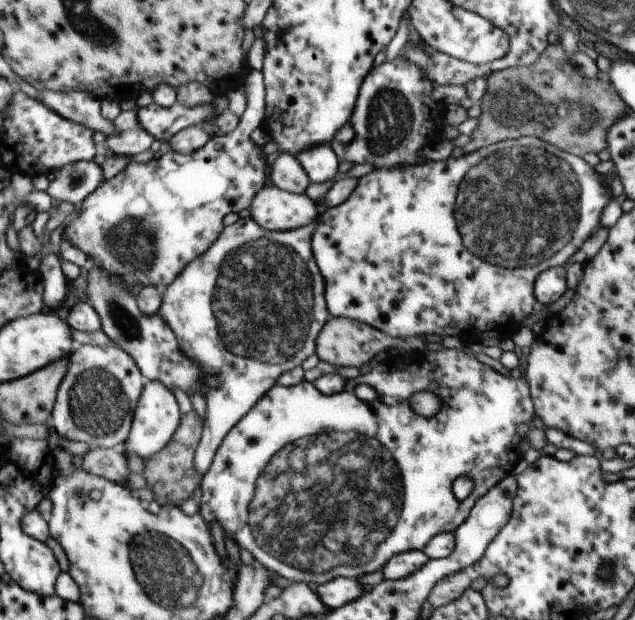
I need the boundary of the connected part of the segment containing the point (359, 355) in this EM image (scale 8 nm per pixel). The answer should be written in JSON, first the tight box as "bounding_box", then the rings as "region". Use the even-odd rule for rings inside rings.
{"bounding_box":[316,317,425,370],"region":[[[330,317],[325,326],[319,331],[316,340],[317,356],[320,360],[325,360],[325,362],[329,362],[337,368],[356,366],[364,370],[379,352],[387,352],[391,347],[403,348],[407,352],[423,351],[425,341],[413,336],[409,338],[387,336],[381,330],[377,330],[360,320],[345,317]]]}

